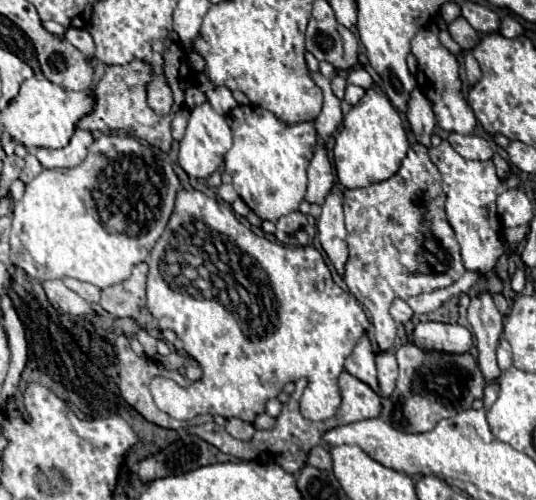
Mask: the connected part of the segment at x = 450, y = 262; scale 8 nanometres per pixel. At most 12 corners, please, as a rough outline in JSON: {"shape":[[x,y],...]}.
{"shape":[[414,143],[396,175],[344,191],[344,283],[380,351],[394,299],[466,269],[442,177]]}

